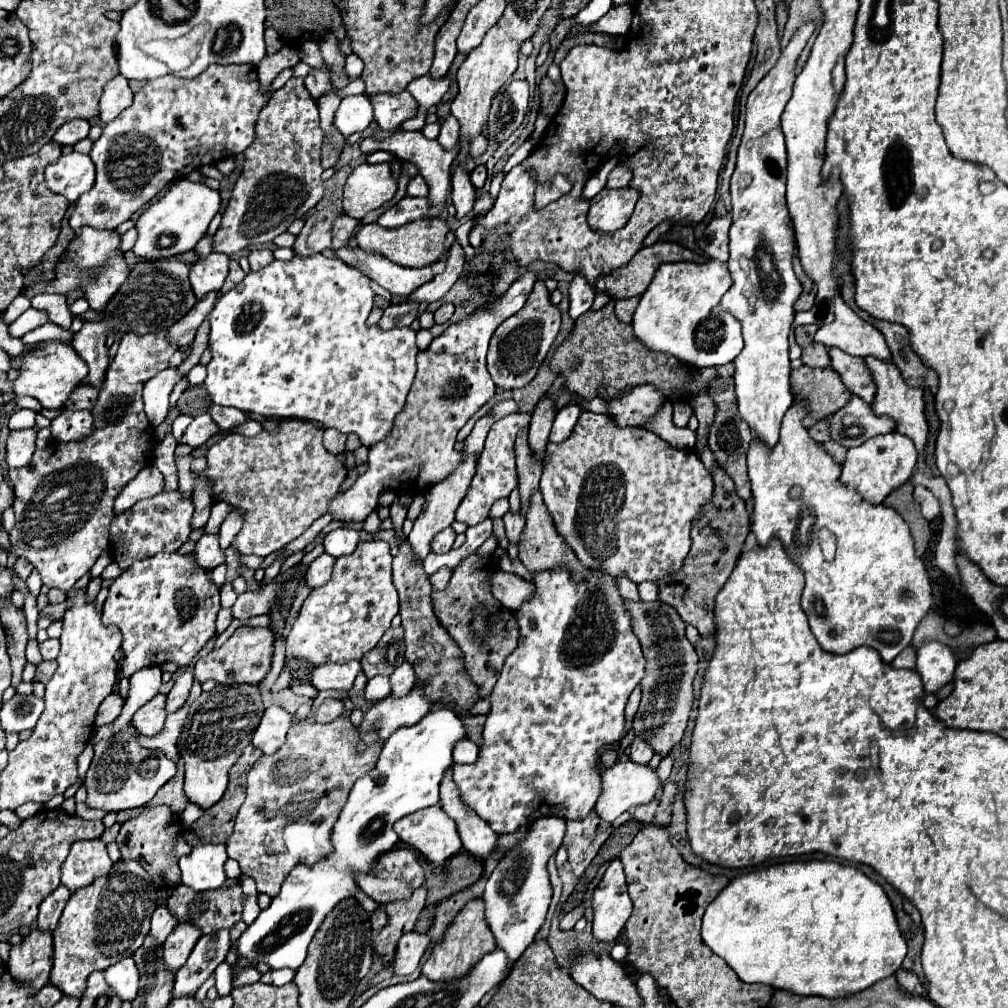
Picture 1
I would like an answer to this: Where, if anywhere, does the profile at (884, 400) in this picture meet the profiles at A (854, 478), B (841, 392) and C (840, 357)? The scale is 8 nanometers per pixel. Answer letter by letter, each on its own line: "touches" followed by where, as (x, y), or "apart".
A: touches (913, 445)
B: apart
C: touches (872, 378)

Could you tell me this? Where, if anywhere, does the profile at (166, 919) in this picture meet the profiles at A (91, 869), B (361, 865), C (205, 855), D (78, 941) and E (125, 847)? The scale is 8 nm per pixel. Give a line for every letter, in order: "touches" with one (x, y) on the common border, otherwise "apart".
A: apart
B: apart
C: apart
D: touches (150, 920)
E: apart

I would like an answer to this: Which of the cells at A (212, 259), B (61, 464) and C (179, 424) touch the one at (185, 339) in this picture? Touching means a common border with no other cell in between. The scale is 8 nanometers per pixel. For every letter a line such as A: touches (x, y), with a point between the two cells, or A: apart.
A: touches (206, 293)
B: touches (170, 341)
C: apart

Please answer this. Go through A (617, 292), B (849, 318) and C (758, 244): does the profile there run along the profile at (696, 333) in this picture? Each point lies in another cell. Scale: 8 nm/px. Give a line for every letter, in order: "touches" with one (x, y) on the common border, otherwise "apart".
A: touches (671, 262)
B: apart
C: touches (731, 313)

